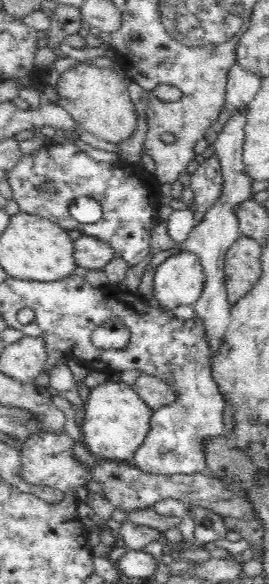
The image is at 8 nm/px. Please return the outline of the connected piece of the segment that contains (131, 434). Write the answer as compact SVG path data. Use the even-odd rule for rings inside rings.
M107 380L90 390L83 408L82 441L89 453L101 461L136 467L134 457L148 434L152 411L135 394L132 385Z

